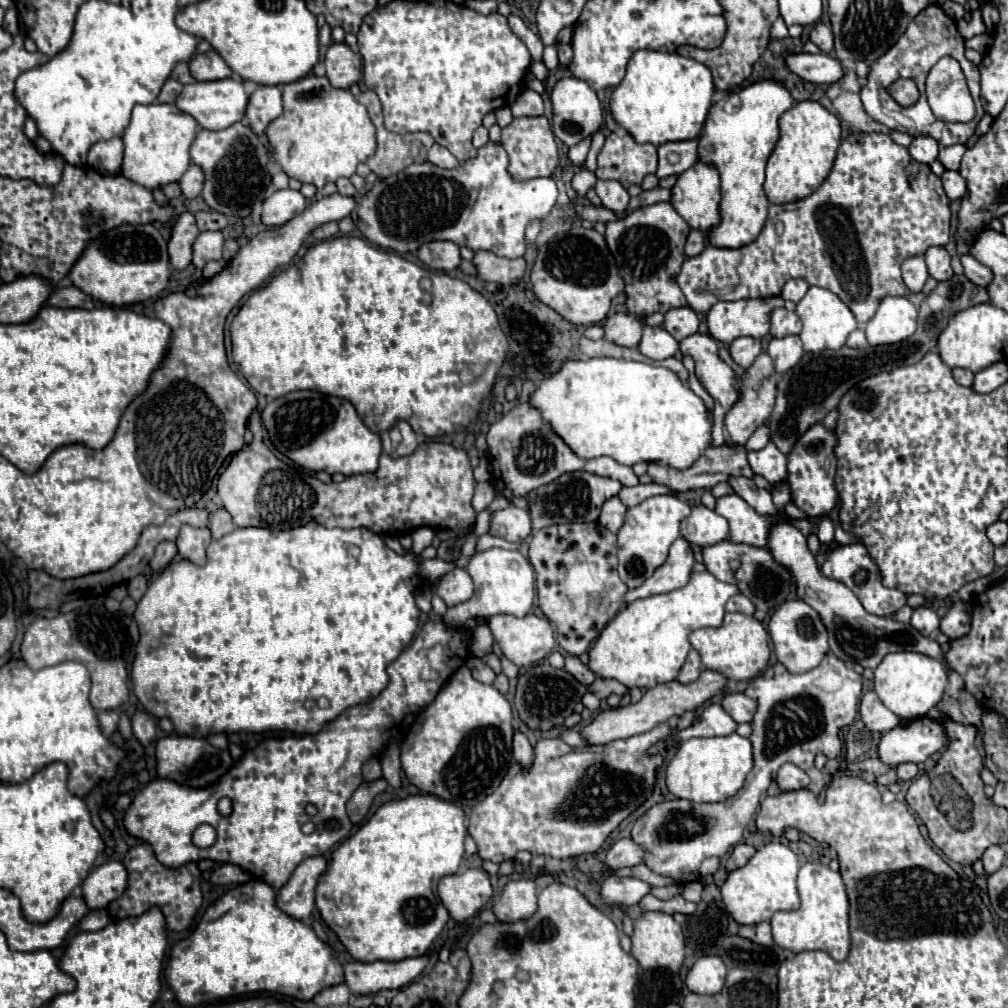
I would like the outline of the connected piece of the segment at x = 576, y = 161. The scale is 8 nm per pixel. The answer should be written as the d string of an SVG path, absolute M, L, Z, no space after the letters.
M588 137L588 141L582 141L580 145L574 145L574 147L568 151L570 165L574 165L574 167L584 165L584 161L586 161L586 153L588 153L588 147L590 147L590 137Z

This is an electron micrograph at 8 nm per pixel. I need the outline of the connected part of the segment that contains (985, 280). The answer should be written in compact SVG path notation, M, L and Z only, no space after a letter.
M962 255L960 257L960 261L962 261L962 265L964 265L964 275L974 283L974 285L980 285L980 287L988 287L990 283L992 283L992 271L986 267L986 265L982 265L982 263L978 263L972 255Z

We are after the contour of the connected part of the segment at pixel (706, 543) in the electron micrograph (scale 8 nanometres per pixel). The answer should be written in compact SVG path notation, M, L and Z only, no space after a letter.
M704 505L692 507L690 517L680 523L680 533L684 539L698 547L710 547L730 537L730 527L724 517L706 509Z

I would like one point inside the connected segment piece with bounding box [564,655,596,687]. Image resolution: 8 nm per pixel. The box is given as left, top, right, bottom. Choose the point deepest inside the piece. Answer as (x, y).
(573, 666)

